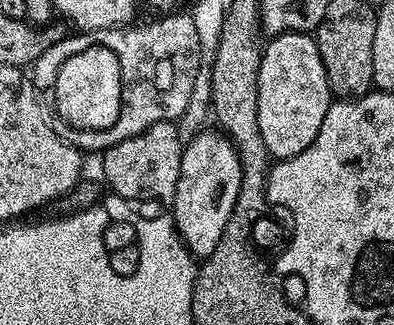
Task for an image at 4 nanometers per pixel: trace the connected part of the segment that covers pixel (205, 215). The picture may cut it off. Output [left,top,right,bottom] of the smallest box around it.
[172,129,242,260]

